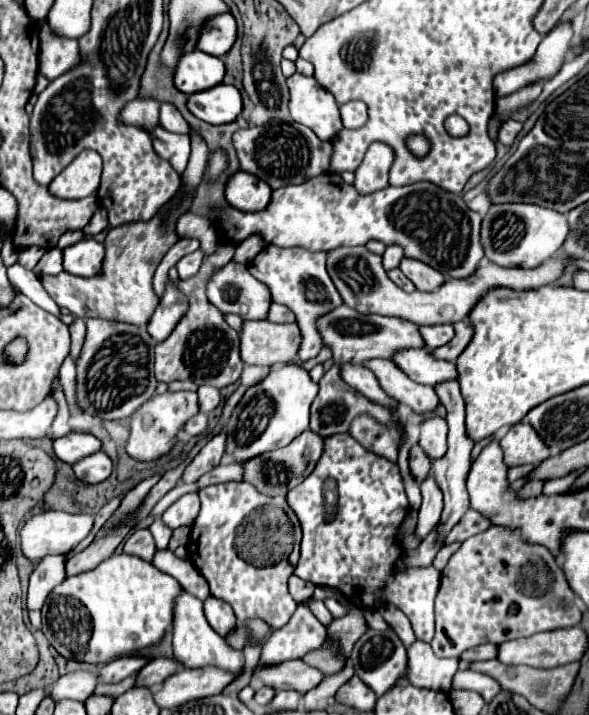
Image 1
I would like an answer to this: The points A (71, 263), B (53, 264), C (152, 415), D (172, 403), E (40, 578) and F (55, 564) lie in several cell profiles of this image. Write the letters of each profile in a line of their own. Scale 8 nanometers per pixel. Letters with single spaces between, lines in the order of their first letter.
A
B
C D
E F

